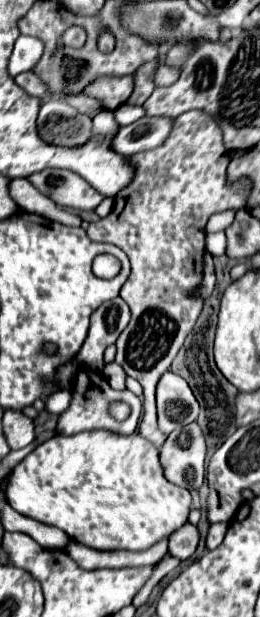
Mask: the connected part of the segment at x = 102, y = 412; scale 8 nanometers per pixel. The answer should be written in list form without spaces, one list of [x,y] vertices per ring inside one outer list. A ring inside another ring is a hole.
[[[81,370],[77,374],[77,380],[75,380],[75,388],[73,388],[73,400],[71,400],[71,406],[67,412],[63,412],[59,416],[59,426],[57,426],[57,432],[63,432],[67,436],[71,434],[77,434],[77,432],[83,432],[83,430],[93,430],[93,428],[105,428],[105,430],[113,430],[113,432],[119,432],[119,434],[133,434],[135,428],[137,428],[137,420],[139,420],[139,414],[141,414],[141,400],[131,394],[131,392],[117,392],[117,390],[111,390],[111,386],[107,384],[107,380],[97,374],[97,372],[91,372],[91,370]],[[113,402],[125,402],[131,406],[131,414],[127,420],[115,420],[107,406],[111,406]]]

